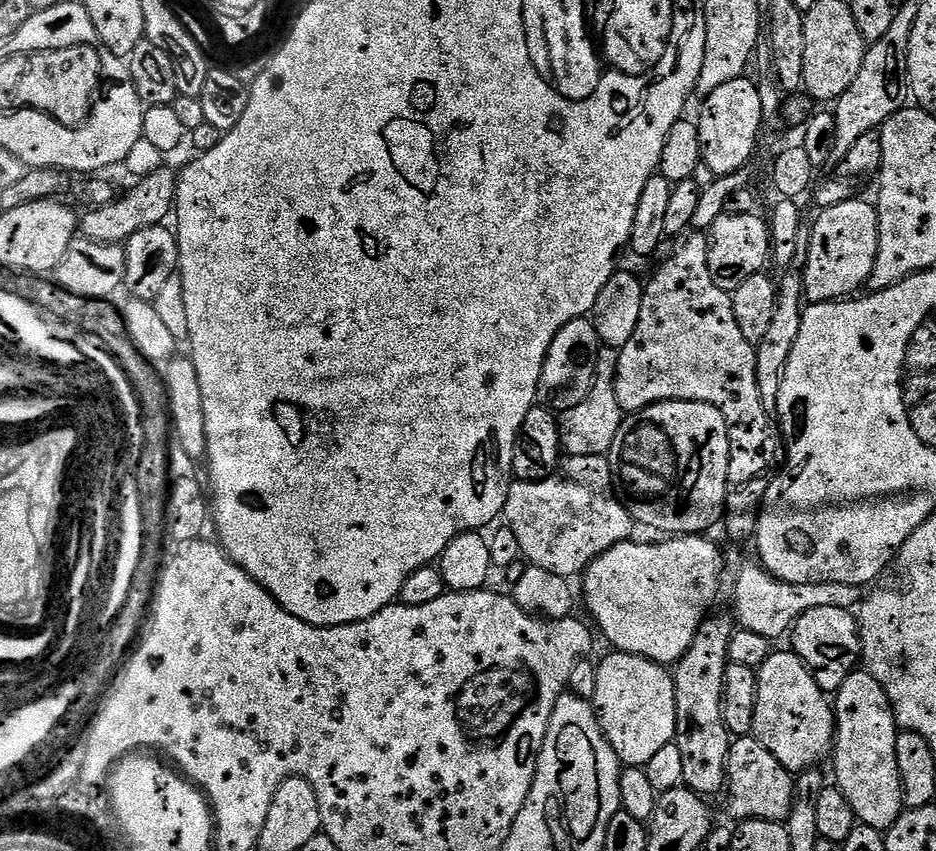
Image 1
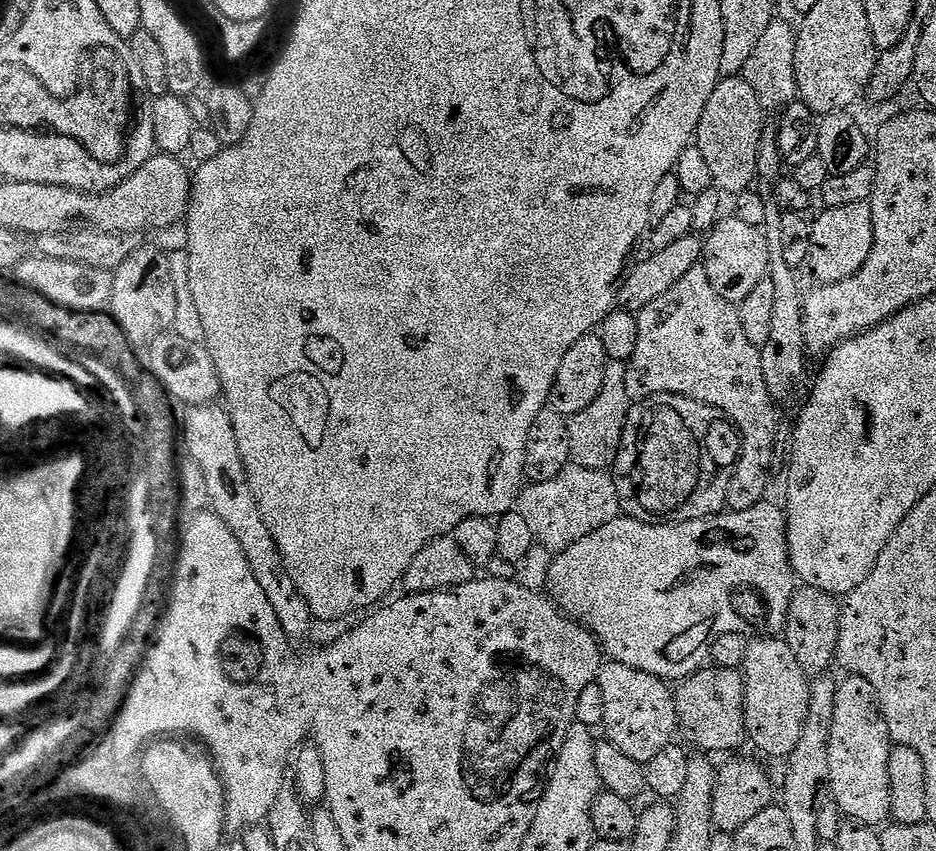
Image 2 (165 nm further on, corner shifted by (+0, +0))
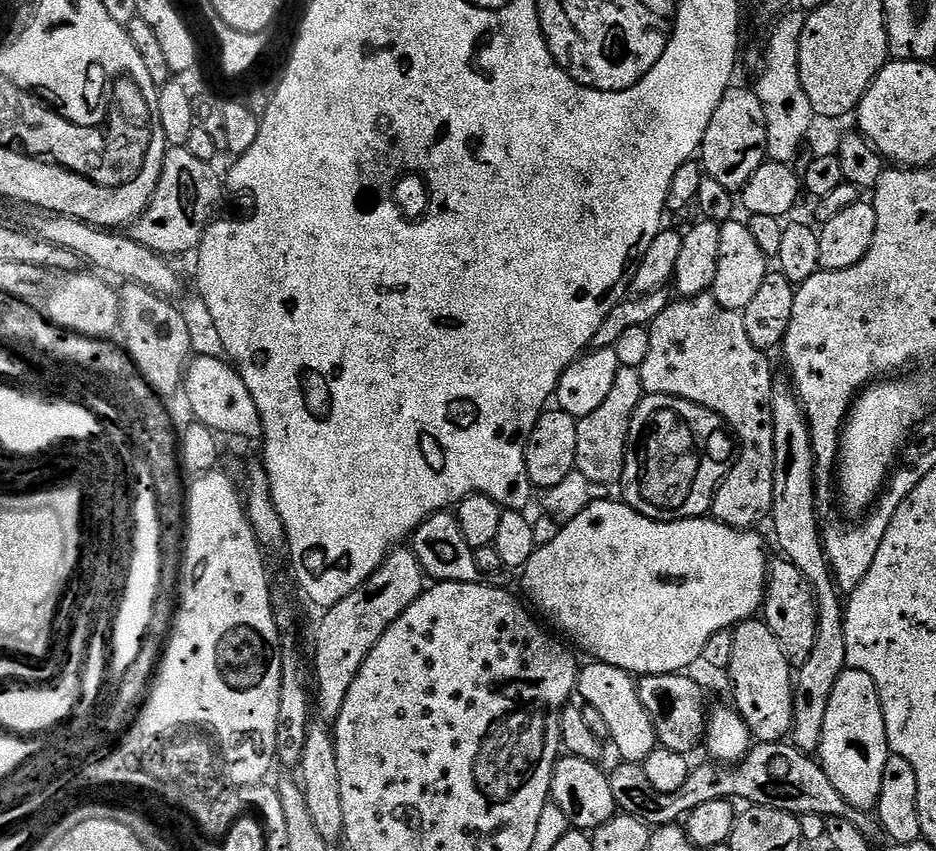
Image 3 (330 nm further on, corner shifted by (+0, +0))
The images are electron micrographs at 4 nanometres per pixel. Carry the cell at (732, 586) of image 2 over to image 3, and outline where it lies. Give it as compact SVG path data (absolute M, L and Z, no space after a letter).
M593 499L587 508L583 508L573 520L561 527L554 542L542 544L532 553L522 569L524 584L528 592L581 644L593 652L595 659L601 664L618 666L624 672L631 672L637 677L662 676L680 674L687 664L699 661L704 655L704 647L716 632L731 629L733 626L755 617L761 611L766 595L766 563L764 564L764 540L756 530L741 530L722 524L715 518L693 518L681 520L673 518L667 522L652 520L642 515L635 508L629 508L623 502L615 504L612 500Z

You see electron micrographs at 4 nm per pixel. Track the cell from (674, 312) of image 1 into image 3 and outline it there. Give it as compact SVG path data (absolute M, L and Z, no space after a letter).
M779 270L769 271L766 278L762 278L762 287L756 291L754 298L750 301L750 306L746 306L741 315L739 312L731 312L726 310L718 303L710 294L694 296L688 299L680 298L669 304L666 310L662 310L662 314L658 314L658 318L654 318L654 322L648 328L650 334L650 354L646 354L646 362L642 362L640 367L640 377L642 378L642 386L645 393L650 396L677 396L679 400L688 400L692 404L701 404L703 408L708 408L716 413L721 420L725 421L727 427L744 443L744 453L739 453L738 459L729 467L727 476L721 482L719 488L716 489L716 497L712 500L710 509L711 515L719 520L722 524L729 524L732 528L741 530L751 529L756 526L760 519L767 517L772 511L772 499L774 498L774 474L776 473L776 447L774 446L774 422L772 421L772 397L774 389L772 389L772 364L759 352L756 348L776 348L779 349L784 343L784 336L788 332L790 326L790 318L794 314L794 298L796 297L796 288L791 284Z

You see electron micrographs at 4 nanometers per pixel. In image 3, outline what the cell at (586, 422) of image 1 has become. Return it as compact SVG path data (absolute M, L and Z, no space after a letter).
M622 368L618 378L614 378L614 390L594 414L579 417L576 422L578 430L578 450L576 451L575 471L581 472L593 485L612 484L624 474L624 453L628 451L628 431L632 425L632 415L636 407L644 401L646 393L642 386L639 368Z

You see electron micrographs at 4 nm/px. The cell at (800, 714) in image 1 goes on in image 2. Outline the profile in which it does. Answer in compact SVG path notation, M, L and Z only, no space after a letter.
M756 638L749 643L742 667L746 686L748 740L768 756L786 758L802 738L802 726L810 706L810 677L798 666L794 650L783 638Z

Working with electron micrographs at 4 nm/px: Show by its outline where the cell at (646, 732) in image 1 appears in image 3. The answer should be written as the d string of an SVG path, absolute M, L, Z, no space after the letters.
M591 663L579 669L578 696L604 719L604 724L620 751L619 759L629 764L640 764L658 747L658 741L656 727L642 702L637 681L633 673L624 672L618 666Z

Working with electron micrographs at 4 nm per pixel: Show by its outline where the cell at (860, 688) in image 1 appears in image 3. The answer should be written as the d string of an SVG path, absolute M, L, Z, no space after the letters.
M848 668L838 678L826 706L818 759L842 799L853 809L872 810L880 802L889 755L884 711L874 678L861 668Z

